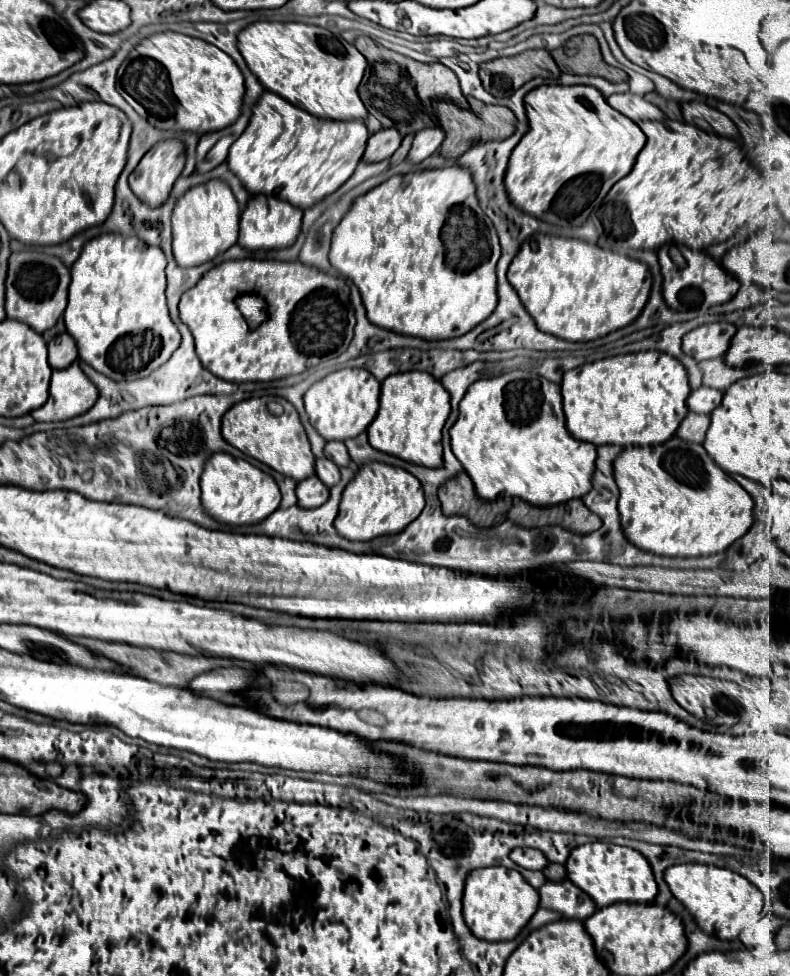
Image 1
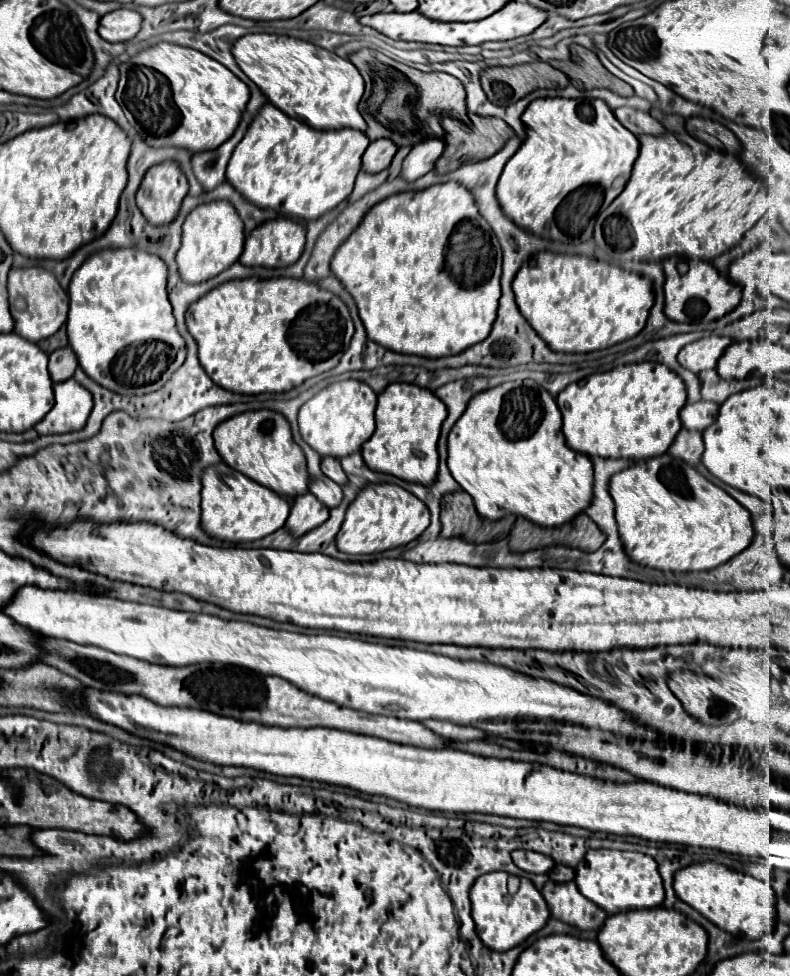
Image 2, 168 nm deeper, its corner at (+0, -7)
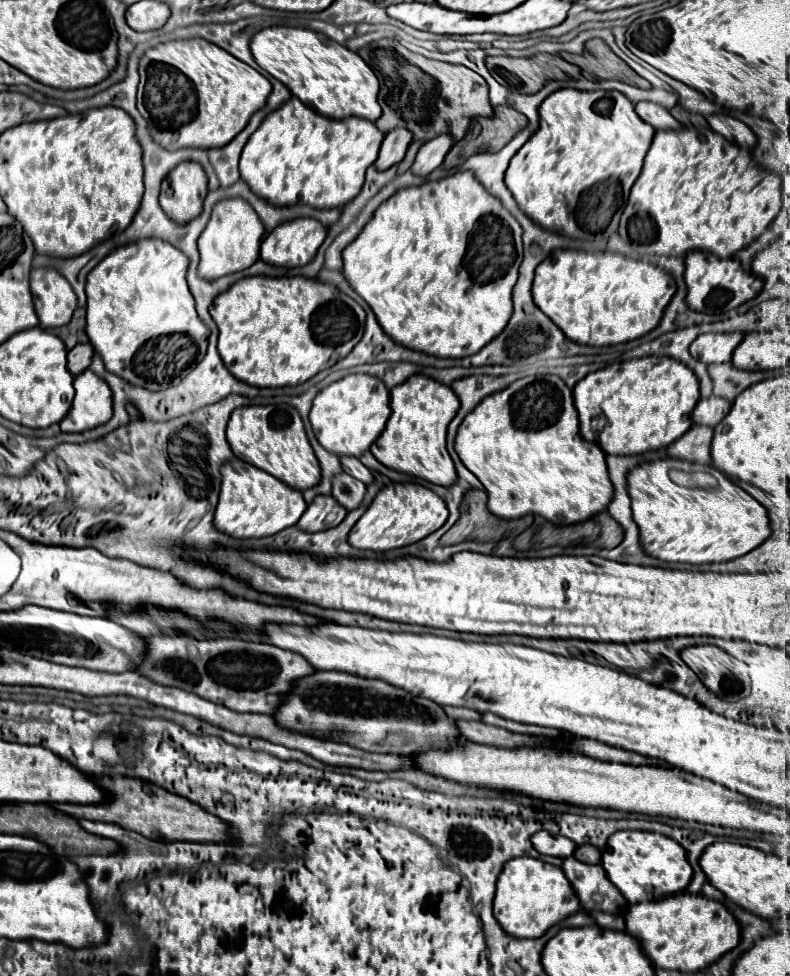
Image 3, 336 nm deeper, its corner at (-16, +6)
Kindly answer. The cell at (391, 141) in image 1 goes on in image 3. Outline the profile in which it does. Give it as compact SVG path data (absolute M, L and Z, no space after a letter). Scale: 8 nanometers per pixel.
M396 127L396 129L388 131L384 141L382 141L382 147L380 147L380 153L378 153L374 167L378 171L384 171L384 169L400 163L410 143L412 143L412 133L408 129Z

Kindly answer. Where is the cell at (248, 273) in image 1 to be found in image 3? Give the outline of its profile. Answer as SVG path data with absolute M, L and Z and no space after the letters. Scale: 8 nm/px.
M246 277L236 281L230 289L222 291L214 305L210 307L210 315L218 325L218 353L228 367L228 371L254 387L288 387L298 385L314 377L318 371L332 367L340 359L344 359L352 347L360 341L364 325L362 323L346 323L346 319L334 321L312 321L312 313L326 305L340 299L340 291L318 279L306 277Z

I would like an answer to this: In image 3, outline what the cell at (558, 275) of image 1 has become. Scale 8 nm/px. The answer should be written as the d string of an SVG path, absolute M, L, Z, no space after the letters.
M556 249L552 251L538 267L534 275L532 295L534 303L540 307L544 315L548 315L562 333L582 345L616 345L638 339L652 331L664 313L664 307L676 293L676 283L670 273L662 271L656 265L636 261L612 251L570 251L570 249Z

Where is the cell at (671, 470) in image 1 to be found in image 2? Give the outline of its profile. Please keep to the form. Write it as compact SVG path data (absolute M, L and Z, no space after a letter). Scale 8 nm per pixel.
M664 454L610 478L620 540L632 562L664 572L706 572L742 550L754 538L750 512L692 466Z

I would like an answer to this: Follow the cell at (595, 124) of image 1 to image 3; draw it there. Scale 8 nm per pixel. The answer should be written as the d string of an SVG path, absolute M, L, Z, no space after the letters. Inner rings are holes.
M558 89L548 95L540 105L538 131L512 157L506 171L506 185L518 207L548 231L574 239L600 239L624 201L624 197L618 195L622 193L620 189L624 189L624 193L630 191L642 171L654 127L636 115L634 105L620 91L614 91L614 107L610 107L608 117L596 113L594 105L604 97L608 97L606 91L578 89ZM616 183L620 183L620 189L616 189ZM566 223L570 223L568 233L564 231Z

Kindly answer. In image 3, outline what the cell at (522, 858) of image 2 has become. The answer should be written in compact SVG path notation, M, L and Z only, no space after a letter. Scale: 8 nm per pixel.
M538 831L536 835L532 835L532 845L538 853L542 855L552 855L552 857L570 857L576 849L576 843L572 843L570 839L562 837L562 835L550 835L546 831Z

